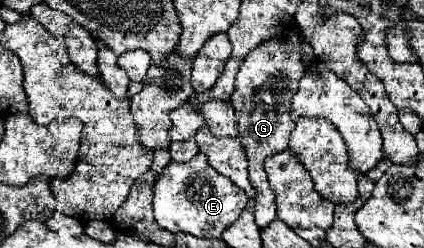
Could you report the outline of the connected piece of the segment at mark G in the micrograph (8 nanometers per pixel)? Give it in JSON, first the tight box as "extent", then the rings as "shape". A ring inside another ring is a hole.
{"extent":[231,31,305,229],"shape":[[[289,31],[287,37],[275,37],[253,49],[247,59],[243,61],[237,77],[235,77],[235,89],[231,93],[231,105],[235,107],[235,115],[239,121],[239,139],[247,153],[249,161],[249,179],[255,187],[255,223],[259,229],[265,229],[275,217],[275,195],[269,187],[267,173],[263,169],[263,161],[269,155],[275,155],[283,149],[287,149],[289,133],[293,129],[293,121],[289,117],[291,99],[299,89],[299,81],[305,73],[305,65],[301,61],[301,45],[299,35]]]}

